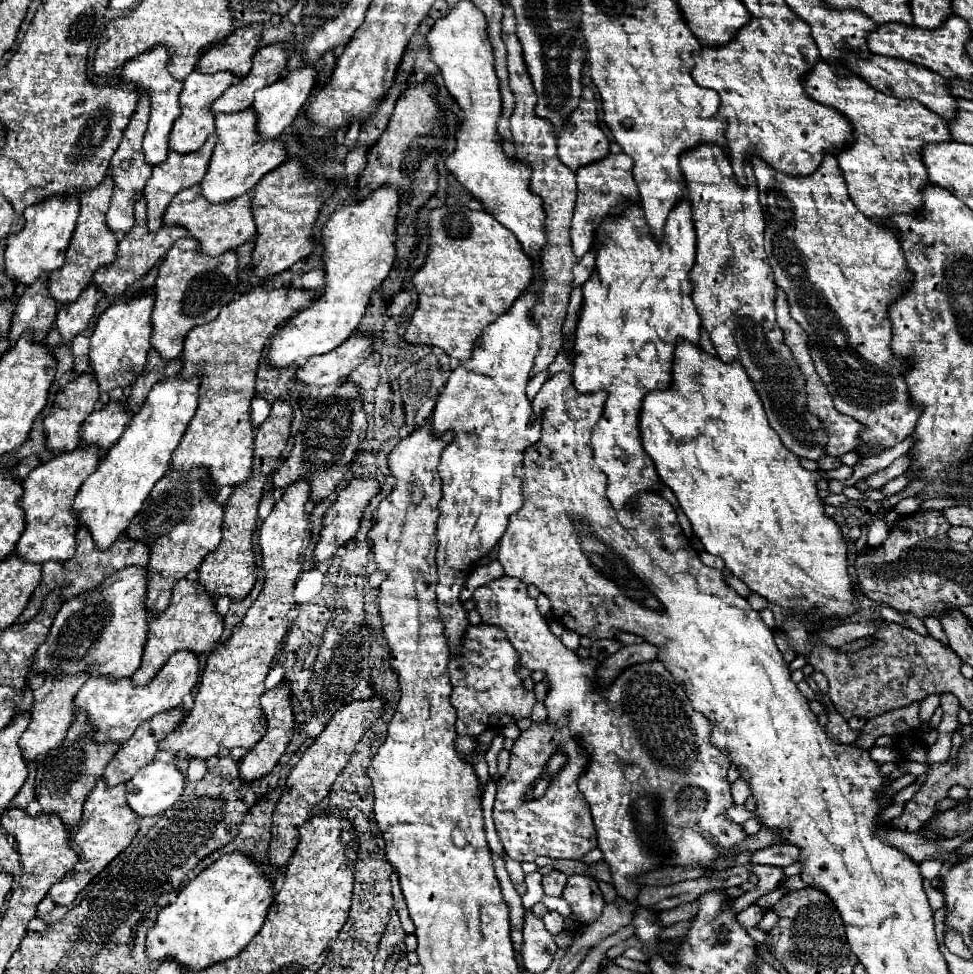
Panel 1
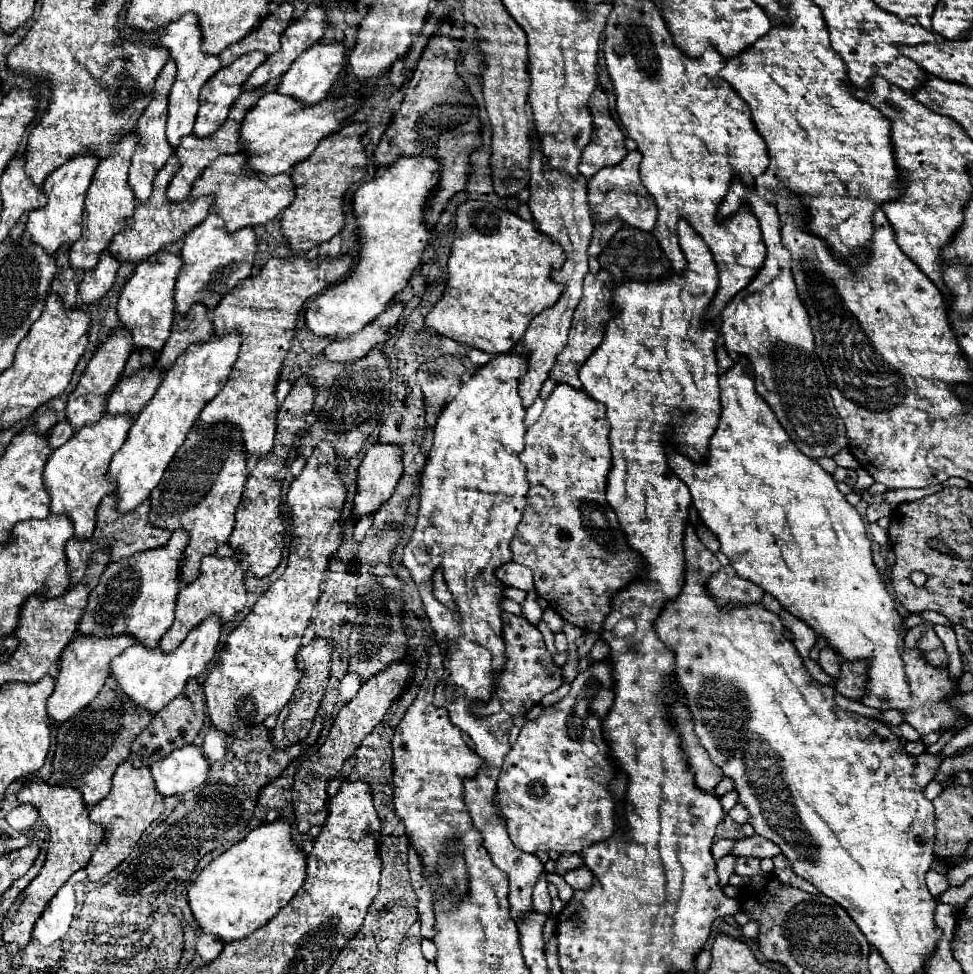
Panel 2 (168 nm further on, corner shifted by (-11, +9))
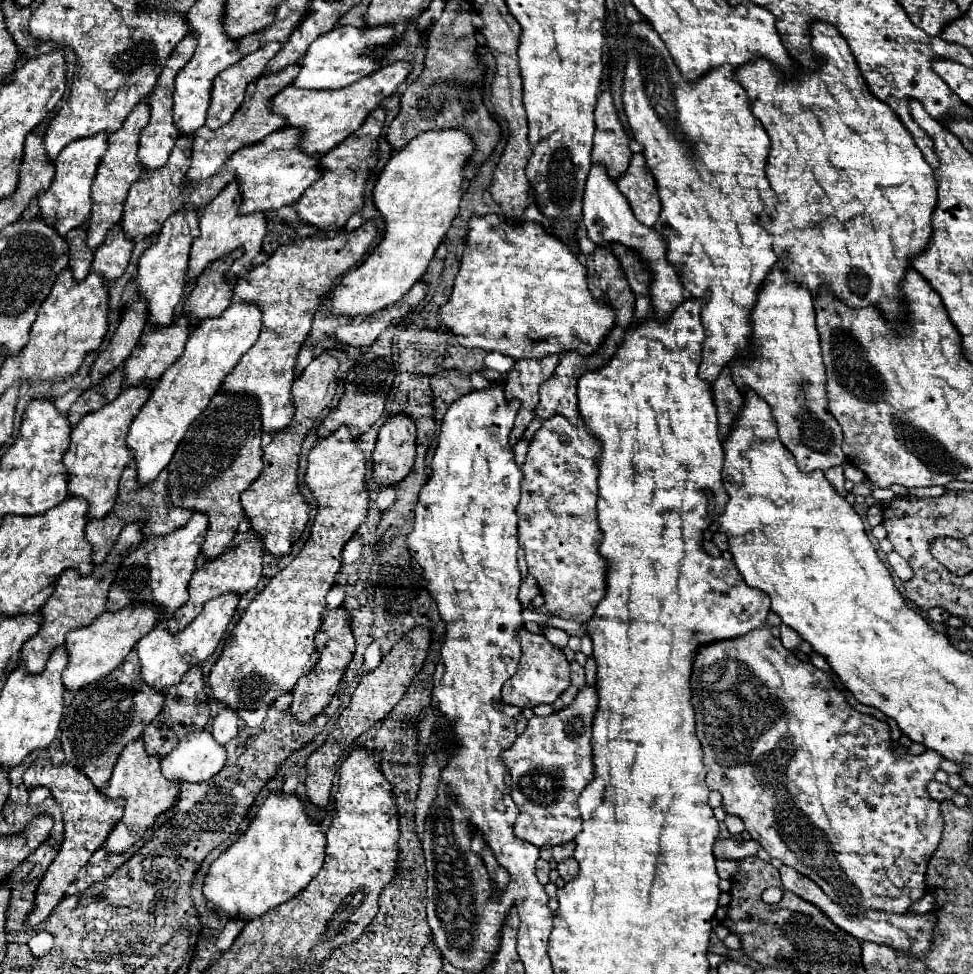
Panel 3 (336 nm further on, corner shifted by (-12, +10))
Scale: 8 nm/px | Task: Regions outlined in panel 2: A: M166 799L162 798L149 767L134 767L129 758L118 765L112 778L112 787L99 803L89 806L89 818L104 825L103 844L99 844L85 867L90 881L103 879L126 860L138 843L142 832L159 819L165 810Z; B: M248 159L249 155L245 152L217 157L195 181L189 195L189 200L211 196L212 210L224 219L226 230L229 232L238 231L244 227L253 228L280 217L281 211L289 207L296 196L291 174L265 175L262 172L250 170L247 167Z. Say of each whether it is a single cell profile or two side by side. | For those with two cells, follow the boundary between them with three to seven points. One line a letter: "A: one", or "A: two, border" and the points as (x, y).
A: one
B: one

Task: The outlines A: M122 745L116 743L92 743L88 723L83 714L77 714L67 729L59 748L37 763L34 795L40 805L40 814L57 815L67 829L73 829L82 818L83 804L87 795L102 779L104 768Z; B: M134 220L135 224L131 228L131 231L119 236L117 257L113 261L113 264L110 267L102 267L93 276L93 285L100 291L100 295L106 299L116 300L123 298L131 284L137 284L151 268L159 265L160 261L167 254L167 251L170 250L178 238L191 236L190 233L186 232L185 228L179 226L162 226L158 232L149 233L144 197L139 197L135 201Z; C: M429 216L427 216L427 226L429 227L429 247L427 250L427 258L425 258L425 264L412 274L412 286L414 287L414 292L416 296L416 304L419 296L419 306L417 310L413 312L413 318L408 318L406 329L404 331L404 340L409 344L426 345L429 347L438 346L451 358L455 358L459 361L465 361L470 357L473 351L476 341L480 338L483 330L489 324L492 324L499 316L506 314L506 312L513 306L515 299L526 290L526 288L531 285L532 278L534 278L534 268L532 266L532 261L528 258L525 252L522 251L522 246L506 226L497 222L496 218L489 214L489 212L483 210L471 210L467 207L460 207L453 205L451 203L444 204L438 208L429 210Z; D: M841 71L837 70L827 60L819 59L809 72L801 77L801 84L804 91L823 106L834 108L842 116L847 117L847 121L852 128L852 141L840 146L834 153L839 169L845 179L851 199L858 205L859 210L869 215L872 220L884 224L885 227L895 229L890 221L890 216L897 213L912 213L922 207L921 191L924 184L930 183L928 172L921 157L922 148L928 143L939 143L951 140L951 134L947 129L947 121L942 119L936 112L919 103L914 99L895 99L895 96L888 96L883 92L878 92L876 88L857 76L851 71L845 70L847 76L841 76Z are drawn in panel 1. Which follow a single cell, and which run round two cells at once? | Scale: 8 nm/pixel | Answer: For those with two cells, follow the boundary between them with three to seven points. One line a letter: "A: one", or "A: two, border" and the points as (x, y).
A: one
B: one
C: one
D: one

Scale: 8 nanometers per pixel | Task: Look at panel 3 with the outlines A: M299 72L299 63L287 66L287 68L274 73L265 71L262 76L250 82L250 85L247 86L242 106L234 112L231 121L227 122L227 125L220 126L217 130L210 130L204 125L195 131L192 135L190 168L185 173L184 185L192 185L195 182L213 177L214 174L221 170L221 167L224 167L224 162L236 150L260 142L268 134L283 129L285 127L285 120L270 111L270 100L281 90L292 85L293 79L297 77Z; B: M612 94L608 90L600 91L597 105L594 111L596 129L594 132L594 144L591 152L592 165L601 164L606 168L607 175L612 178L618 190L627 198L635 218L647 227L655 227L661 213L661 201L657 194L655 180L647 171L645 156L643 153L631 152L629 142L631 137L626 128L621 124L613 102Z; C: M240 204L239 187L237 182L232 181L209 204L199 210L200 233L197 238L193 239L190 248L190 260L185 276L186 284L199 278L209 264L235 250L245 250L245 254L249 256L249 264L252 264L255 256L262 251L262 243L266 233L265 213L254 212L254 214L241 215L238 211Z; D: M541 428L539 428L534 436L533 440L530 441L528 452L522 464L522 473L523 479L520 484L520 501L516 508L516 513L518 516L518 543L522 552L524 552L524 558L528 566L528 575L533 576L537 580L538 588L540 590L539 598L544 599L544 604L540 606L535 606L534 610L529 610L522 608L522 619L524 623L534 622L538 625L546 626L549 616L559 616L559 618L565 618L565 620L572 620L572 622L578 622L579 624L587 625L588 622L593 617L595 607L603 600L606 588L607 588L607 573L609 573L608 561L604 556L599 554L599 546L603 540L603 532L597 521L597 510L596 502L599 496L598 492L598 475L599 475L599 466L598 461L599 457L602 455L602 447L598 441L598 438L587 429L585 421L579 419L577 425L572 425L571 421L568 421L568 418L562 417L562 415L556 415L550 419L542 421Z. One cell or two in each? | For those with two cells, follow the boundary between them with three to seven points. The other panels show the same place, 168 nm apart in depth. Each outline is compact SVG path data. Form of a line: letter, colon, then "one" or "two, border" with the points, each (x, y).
A: one
B: two, border (632, 153), (628, 165), (614, 181)
C: one
D: one

